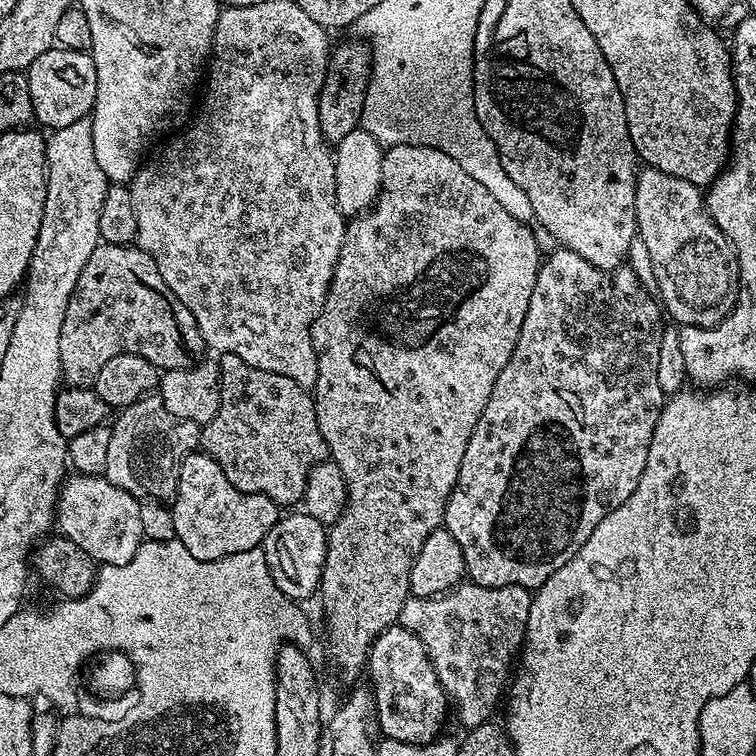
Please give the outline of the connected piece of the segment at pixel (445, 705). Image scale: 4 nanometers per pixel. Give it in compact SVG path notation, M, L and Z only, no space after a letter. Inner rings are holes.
M399 624L388 627L373 642L368 652L366 672L371 675L369 683L375 698L376 726L385 739L422 745L431 744L441 735L440 730L446 720L446 714L448 712L449 715L450 712L450 700L438 682L435 669L418 636Z

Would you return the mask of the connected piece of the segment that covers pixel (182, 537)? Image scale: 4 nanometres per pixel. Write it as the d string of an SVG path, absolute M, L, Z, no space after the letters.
M202 450L188 453L182 462L176 494L170 501L170 509L176 531L175 539L180 540L182 546L186 546L186 550L190 550L190 554L194 554L194 558L199 560L221 560L230 554L244 552L247 548L260 548L266 534L282 515L281 509L270 498L238 490L238 486L234 486L234 482L230 482L226 474L222 474L222 466L218 466L218 462L214 462L214 458L210 458Z

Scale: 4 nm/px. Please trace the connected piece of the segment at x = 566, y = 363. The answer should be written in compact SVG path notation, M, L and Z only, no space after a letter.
M561 247L543 257L534 290L530 294L530 306L526 306L520 337L514 346L514 354L510 354L506 366L498 374L494 390L490 390L490 402L486 402L482 418L478 418L478 426L474 426L474 434L470 434L466 454L462 454L462 470L458 470L458 482L454 482L454 490L444 511L443 527L454 534L454 542L462 546L464 571L471 583L491 588L540 588L542 582L554 574L554 570L562 570L562 566L566 566L566 562L570 562L570 558L582 550L586 538L594 534L594 526L598 526L606 514L618 510L618 506L622 506L622 502L634 494L638 478L642 478L642 470L646 470L646 454L650 454L650 442L666 403L666 394L662 386L658 386L658 346L666 327L666 320L663 319L665 317L657 297L640 283L632 267L621 266L614 272L603 272L598 270L598 266L590 266L582 254L574 254L574 250Z

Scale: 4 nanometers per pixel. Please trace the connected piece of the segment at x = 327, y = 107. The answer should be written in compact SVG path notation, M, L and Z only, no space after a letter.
M351 38L352 40L344 40L340 45L331 49L328 57L328 69L326 70L326 78L322 82L322 90L318 94L318 122L322 126L322 134L329 144L335 146L338 142L342 142L342 138L346 138L346 134L350 134L350 130L361 127L364 119L364 107L366 106L366 90L370 82L370 74L372 73L372 50L371 47L363 39Z

